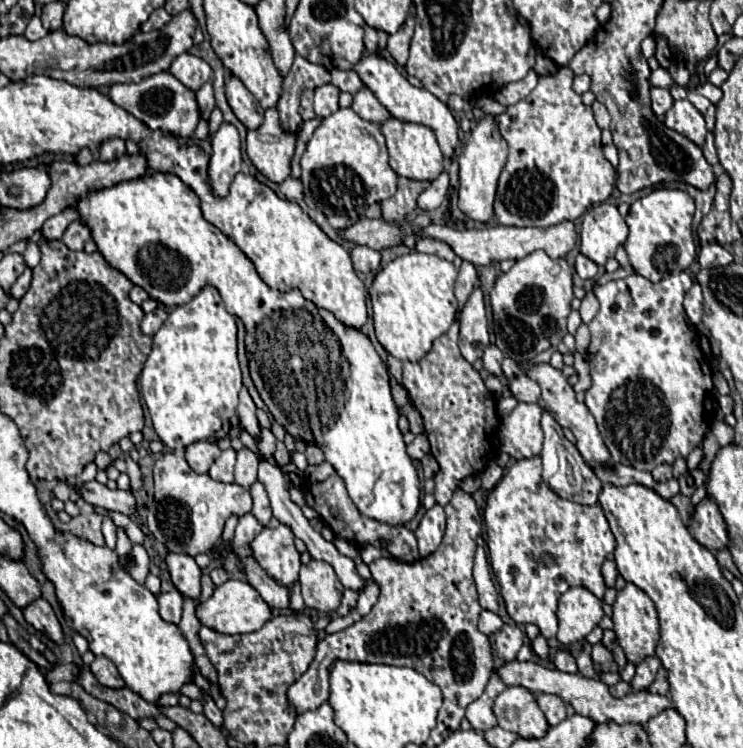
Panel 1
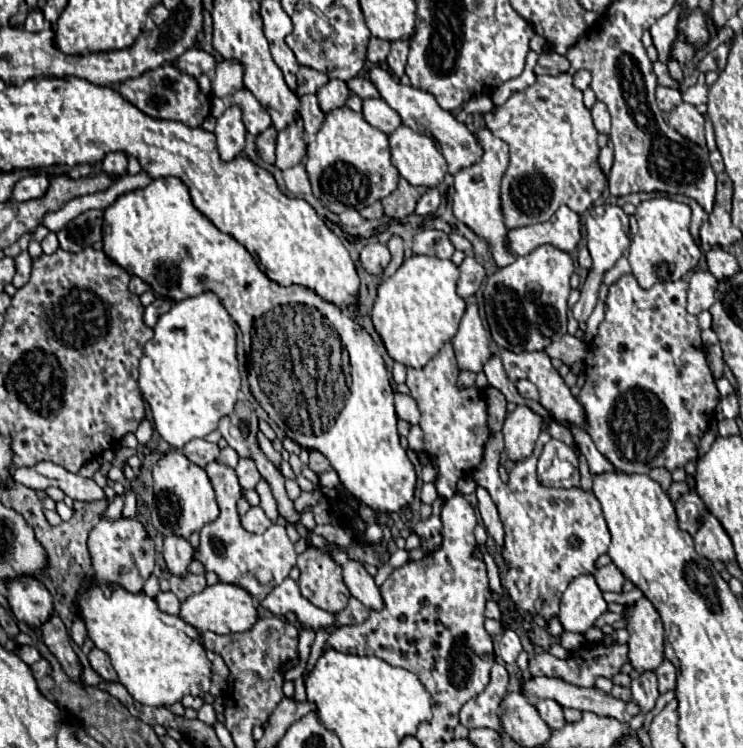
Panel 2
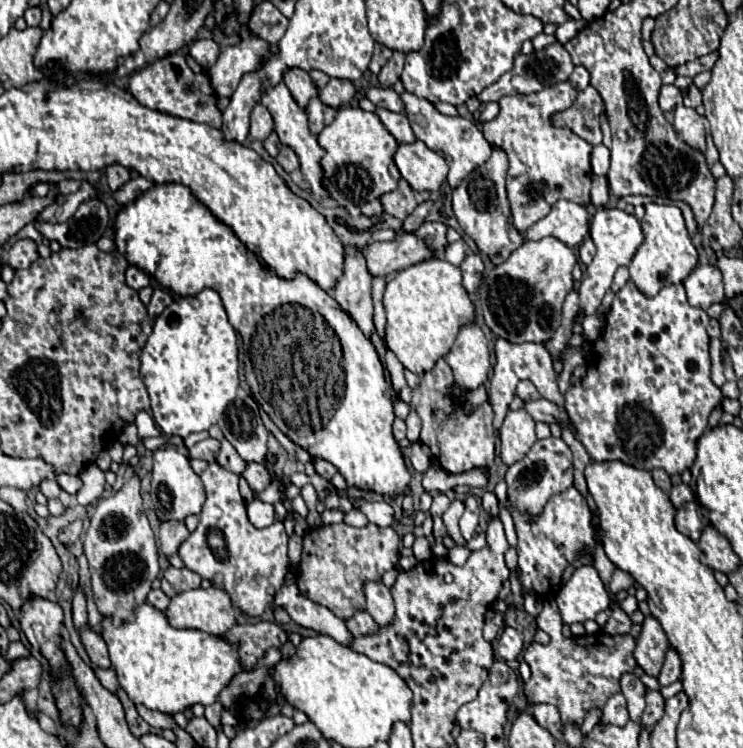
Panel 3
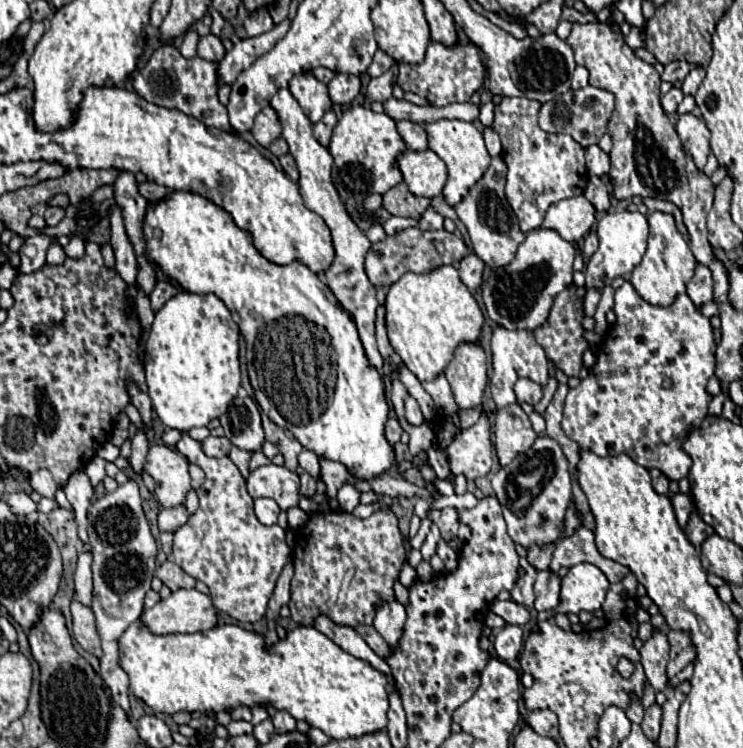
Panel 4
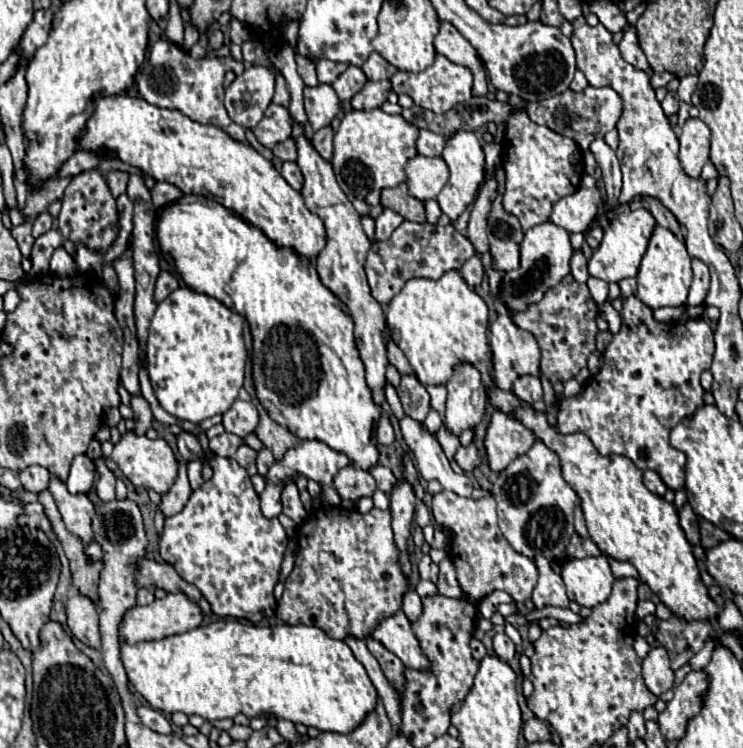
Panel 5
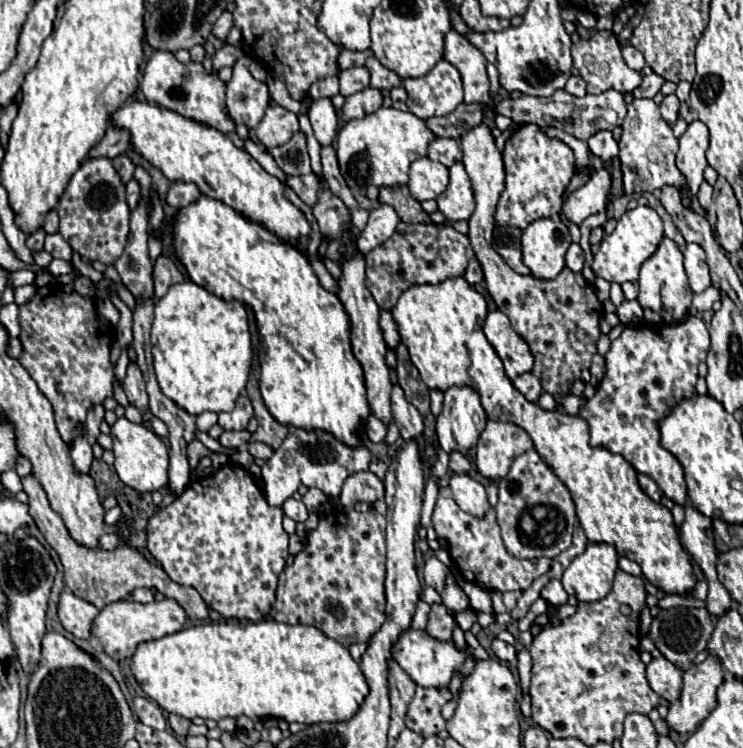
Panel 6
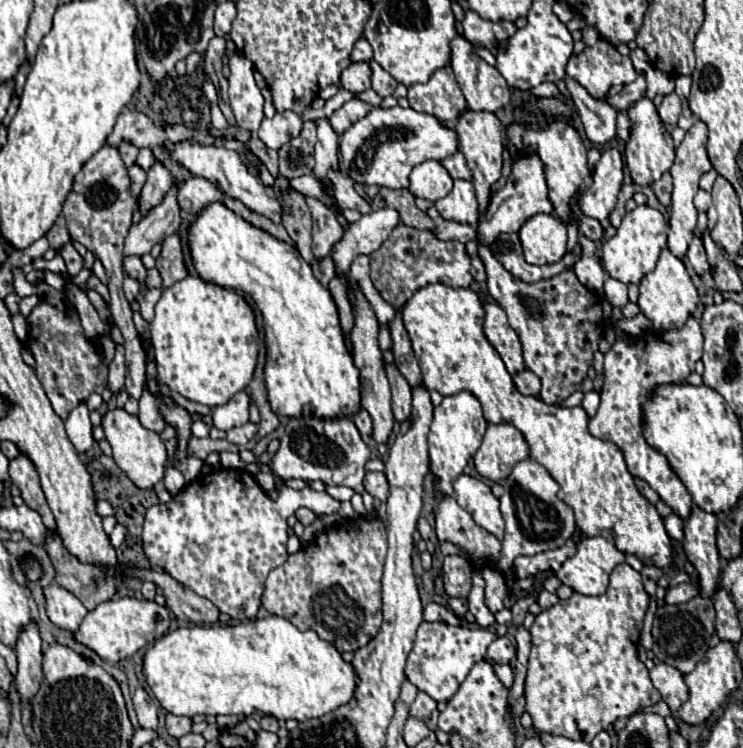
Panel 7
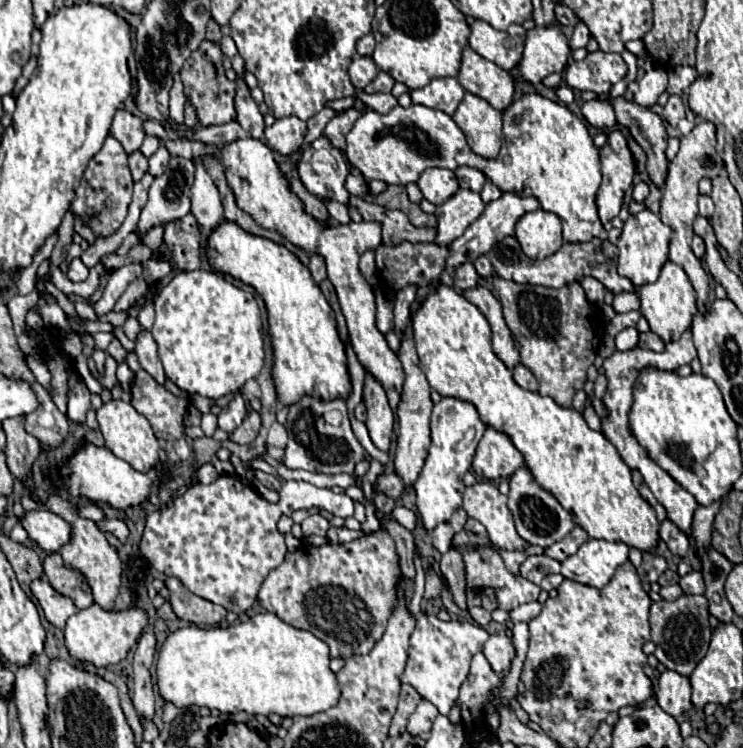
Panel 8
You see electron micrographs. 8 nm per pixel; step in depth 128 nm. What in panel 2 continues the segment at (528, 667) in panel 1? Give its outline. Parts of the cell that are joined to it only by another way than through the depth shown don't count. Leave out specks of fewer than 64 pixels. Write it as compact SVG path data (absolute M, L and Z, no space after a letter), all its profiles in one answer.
M548 676L524 678L522 692L538 698L552 698L564 708L574 708L580 712L588 710L604 718L616 718L618 722L630 722L636 714L642 712L642 708L634 700L622 702L596 686L582 688L562 678L548 678Z

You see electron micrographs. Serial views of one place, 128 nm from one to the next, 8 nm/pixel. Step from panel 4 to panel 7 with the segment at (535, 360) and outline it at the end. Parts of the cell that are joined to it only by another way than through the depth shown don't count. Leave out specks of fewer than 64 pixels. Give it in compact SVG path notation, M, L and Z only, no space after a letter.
M484 304L484 334L490 344L500 354L510 375L522 372L526 368L522 358L522 346L516 338L516 332L508 326L506 312L498 304Z

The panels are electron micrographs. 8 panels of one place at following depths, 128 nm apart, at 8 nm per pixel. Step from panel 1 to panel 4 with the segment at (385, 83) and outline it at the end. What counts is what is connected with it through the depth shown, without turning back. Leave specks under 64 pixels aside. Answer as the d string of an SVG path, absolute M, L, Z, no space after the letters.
M436 120L436 122L422 124L422 128L428 134L430 150L436 152L448 166L448 182L442 194L446 202L454 206L458 204L458 200L462 200L462 196L470 190L470 186L474 186L476 180L480 180L480 176L490 164L490 154L484 146L482 132L478 132L478 128L472 122L462 122L462 120Z

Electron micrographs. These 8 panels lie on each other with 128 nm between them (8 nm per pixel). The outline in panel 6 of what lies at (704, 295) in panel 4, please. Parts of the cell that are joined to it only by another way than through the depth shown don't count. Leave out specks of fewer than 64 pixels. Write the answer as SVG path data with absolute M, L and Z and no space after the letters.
M688 244L684 250L684 268L690 278L690 290L694 294L704 292L710 282L710 270L706 264L706 254L698 244Z

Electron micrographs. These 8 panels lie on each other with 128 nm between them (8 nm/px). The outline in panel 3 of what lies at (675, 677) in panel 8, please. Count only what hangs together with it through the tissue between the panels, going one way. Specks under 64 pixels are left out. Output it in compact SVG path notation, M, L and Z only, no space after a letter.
M646 616L642 622L642 632L636 640L636 650L634 650L634 658L638 666L646 674L656 678L662 668L666 650L668 650L666 632L662 630L660 622L654 616Z

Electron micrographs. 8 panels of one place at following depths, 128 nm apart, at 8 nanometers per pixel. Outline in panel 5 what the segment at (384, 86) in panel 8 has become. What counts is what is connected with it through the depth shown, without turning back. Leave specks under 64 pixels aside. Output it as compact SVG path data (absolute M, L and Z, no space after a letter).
M372 52L370 58L366 60L366 64L362 66L364 74L368 80L384 80L384 78L392 78L394 72L398 72L396 66L392 66L390 62L386 62L378 52Z

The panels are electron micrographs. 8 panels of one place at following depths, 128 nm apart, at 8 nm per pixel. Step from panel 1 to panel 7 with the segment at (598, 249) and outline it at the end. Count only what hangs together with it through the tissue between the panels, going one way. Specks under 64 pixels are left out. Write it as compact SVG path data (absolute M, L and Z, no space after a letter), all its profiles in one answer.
M638 206L632 212L628 212L622 218L622 224L616 232L616 236L612 236L610 240L604 240L602 244L602 266L606 268L606 272L624 282L624 284L640 284L642 276L646 276L646 272L654 270L654 264L660 256L662 246L666 246L666 232L668 232L668 222L666 218L650 208L650 206Z

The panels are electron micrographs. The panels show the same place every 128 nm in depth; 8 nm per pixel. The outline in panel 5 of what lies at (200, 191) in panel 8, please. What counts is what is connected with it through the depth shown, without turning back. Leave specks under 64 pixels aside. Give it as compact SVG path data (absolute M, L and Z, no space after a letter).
M156 182L154 188L150 190L150 194L152 194L152 202L156 208L162 208L182 196L182 192L178 192L178 188L174 188L172 184L166 184L166 182Z

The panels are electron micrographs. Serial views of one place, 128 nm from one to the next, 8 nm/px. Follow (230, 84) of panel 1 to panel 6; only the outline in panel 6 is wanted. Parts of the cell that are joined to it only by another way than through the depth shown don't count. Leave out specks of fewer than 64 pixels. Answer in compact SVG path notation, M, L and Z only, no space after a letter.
M268 106L262 122L256 128L256 136L266 148L286 144L294 132L298 132L298 116L280 106Z

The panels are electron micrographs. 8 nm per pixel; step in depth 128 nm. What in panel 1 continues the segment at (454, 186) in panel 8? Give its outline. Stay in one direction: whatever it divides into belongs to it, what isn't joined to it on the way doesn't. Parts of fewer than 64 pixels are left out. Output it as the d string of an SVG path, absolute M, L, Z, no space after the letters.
M388 118L380 126L388 152L390 152L390 166L398 176L406 176L410 180L434 180L442 170L444 170L444 156L440 152L440 146L436 142L436 136L432 128L424 124L414 124L414 122L402 122L396 118Z

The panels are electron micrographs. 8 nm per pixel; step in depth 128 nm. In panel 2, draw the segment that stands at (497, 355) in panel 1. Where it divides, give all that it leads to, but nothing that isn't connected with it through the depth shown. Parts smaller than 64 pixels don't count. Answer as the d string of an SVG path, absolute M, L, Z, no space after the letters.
M490 356L490 358L488 358L488 362L484 364L484 374L486 374L490 386L498 388L498 390L506 396L508 402L516 402L516 404L524 404L524 402L526 402L526 400L520 398L520 394L516 392L512 380L508 378L508 374L506 374L506 370L504 370L504 366L502 366L500 356Z

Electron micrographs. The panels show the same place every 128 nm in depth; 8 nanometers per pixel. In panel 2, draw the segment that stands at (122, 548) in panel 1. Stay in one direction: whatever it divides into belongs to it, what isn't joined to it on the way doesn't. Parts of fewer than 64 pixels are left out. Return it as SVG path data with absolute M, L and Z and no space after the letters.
M126 484L126 494L124 494L124 510L122 510L124 518L136 518L136 496L132 492L132 488Z

